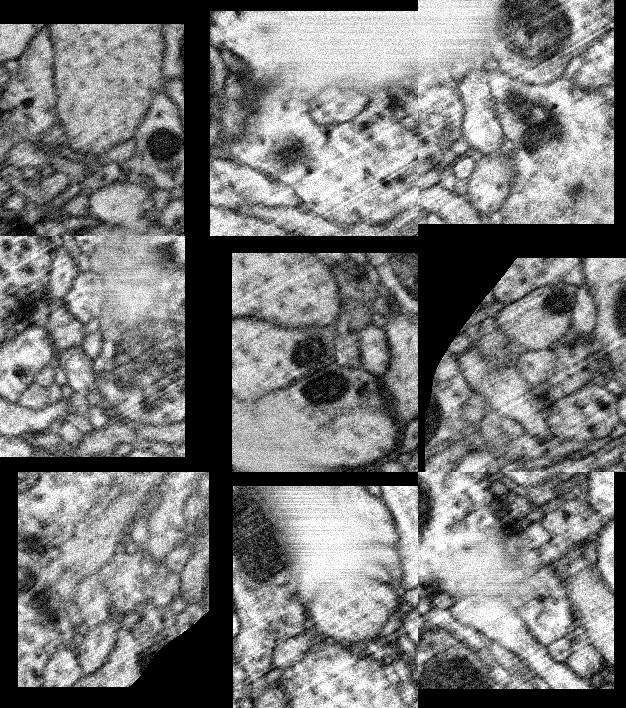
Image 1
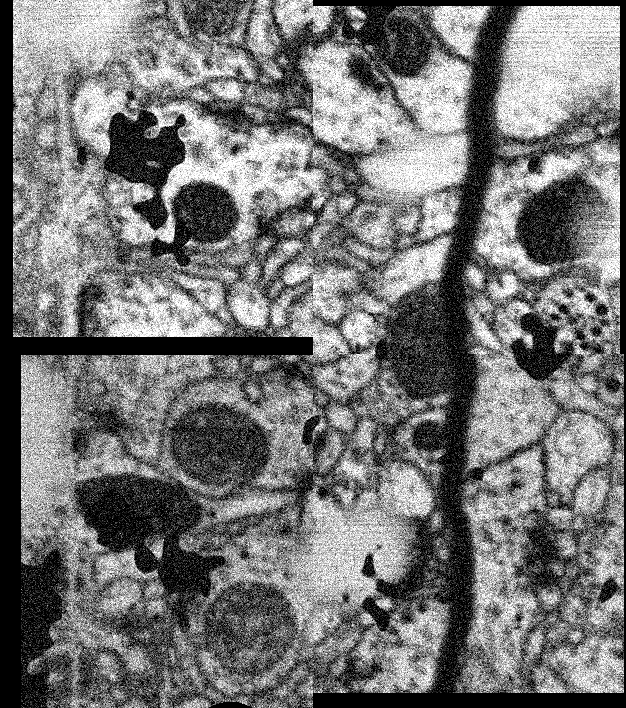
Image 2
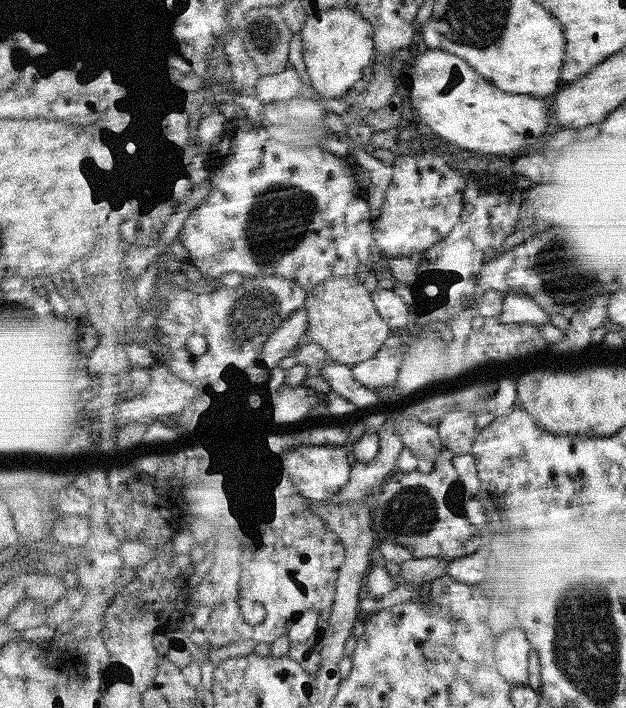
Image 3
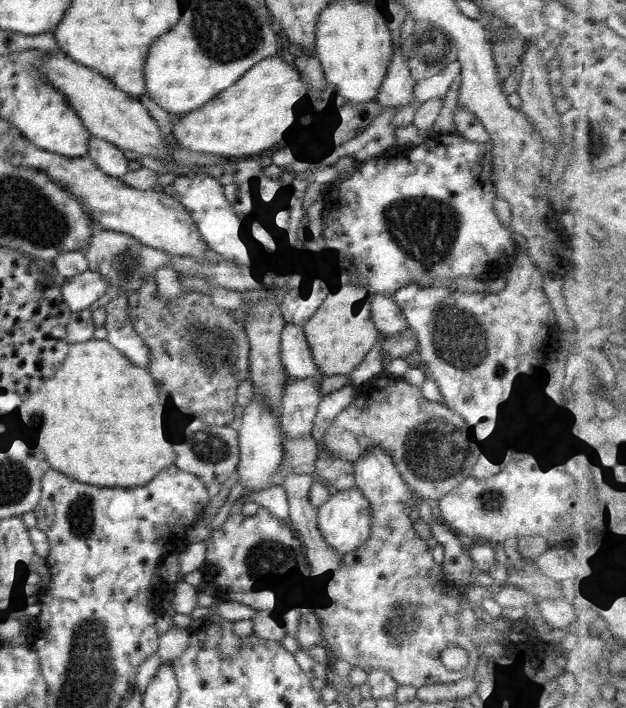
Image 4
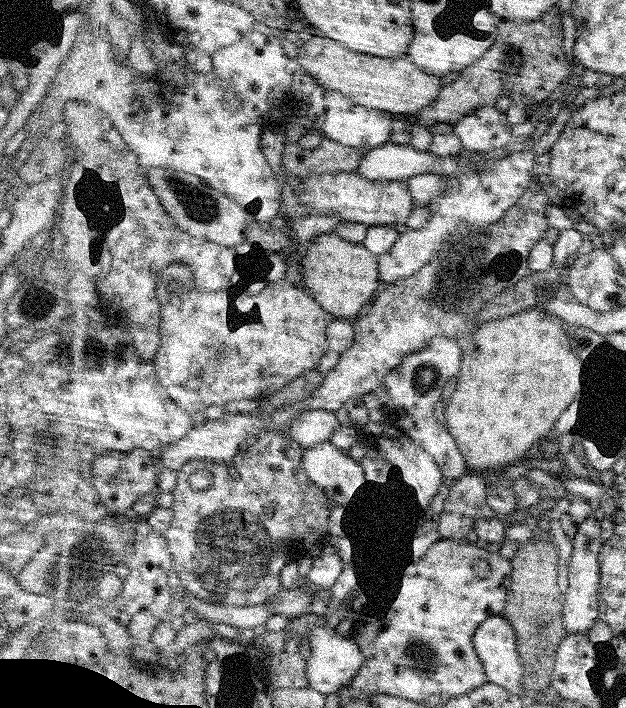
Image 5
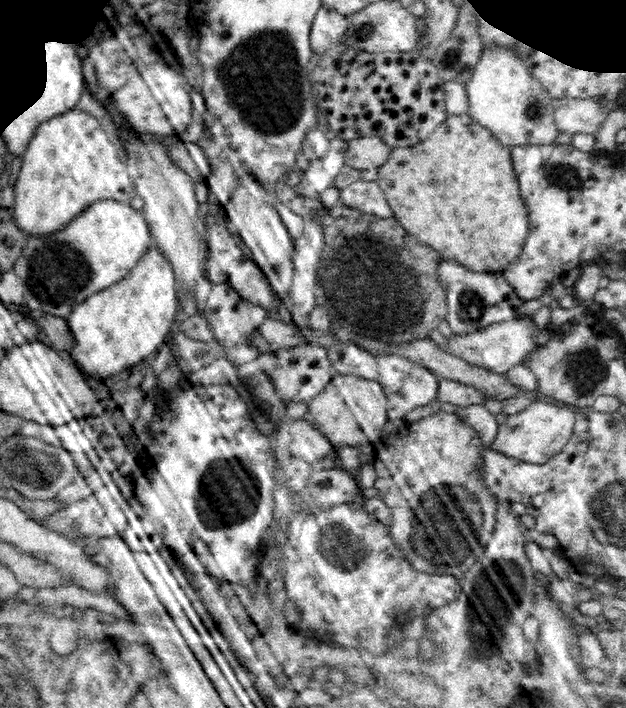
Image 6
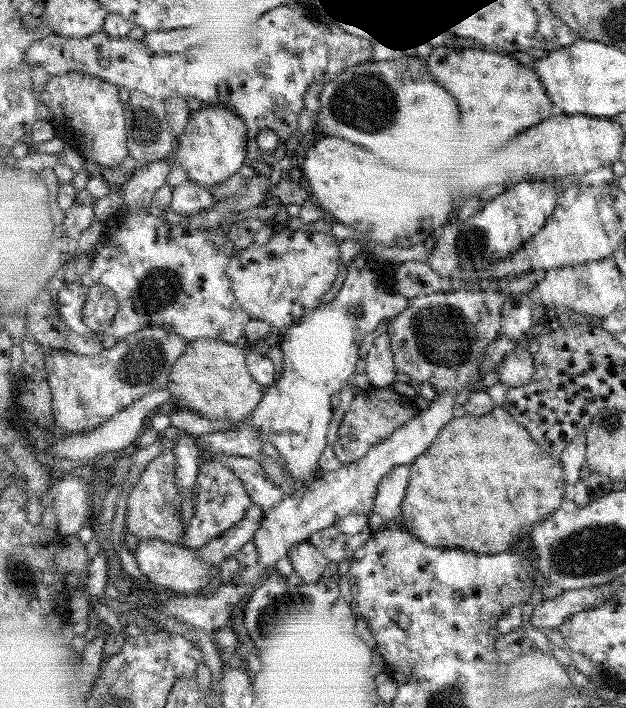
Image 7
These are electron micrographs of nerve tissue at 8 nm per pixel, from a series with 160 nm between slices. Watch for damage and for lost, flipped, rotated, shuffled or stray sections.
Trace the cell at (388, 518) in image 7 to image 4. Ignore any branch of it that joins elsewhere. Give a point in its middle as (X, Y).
(210, 453)

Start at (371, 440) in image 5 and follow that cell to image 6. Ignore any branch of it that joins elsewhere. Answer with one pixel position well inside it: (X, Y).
(498, 346)

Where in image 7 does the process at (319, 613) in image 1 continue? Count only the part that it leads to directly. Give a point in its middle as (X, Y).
(212, 378)

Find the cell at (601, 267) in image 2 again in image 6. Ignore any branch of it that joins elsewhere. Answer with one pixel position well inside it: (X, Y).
(330, 26)

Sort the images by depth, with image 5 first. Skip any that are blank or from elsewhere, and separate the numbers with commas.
5, 1, 2, 6, 4, 3, 7

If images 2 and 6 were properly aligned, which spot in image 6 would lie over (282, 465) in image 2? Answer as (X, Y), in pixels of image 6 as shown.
(467, 472)

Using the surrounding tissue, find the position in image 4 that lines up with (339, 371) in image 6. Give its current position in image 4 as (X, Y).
(298, 323)

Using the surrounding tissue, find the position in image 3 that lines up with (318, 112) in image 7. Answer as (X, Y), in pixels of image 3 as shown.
(434, 31)

